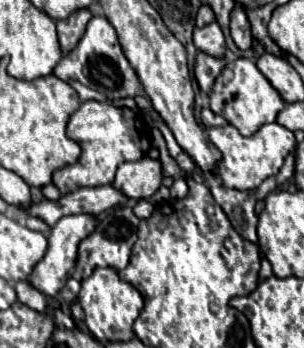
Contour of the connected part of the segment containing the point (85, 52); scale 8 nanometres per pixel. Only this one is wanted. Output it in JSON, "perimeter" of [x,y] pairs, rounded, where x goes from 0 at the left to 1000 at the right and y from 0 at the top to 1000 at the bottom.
{"perimeter":[[[306,46],[286,69],[280,103],[260,115],[260,126],[201,167],[201,178],[181,190],[174,213],[201,230],[214,230],[227,247],[247,253],[266,293],[319,287],[319,293],[372,293],[411,276],[451,276],[457,259],[457,224],[444,201],[431,195],[424,172],[411,167],[398,126],[385,115],[385,98],[352,52]]]}

